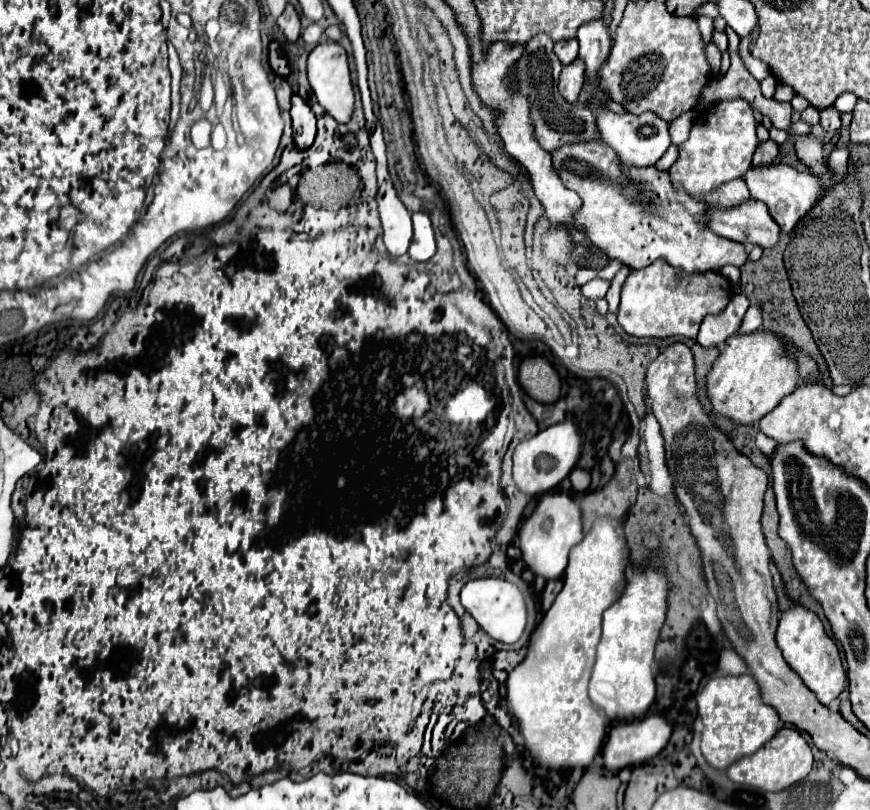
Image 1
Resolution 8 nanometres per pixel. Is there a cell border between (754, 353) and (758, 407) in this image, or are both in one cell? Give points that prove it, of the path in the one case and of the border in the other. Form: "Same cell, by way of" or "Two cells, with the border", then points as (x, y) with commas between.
Same cell, by way of (760, 363), (762, 405)

